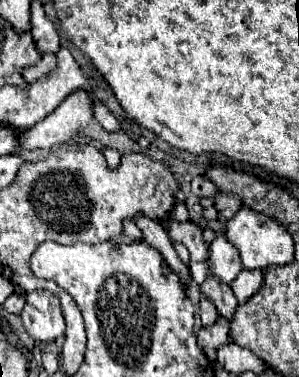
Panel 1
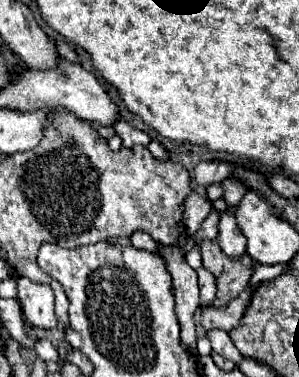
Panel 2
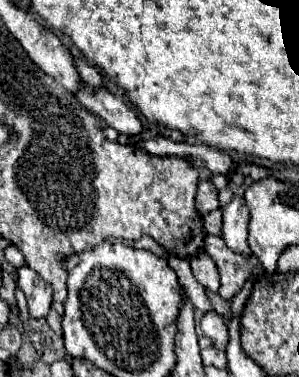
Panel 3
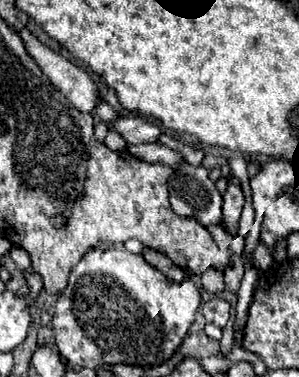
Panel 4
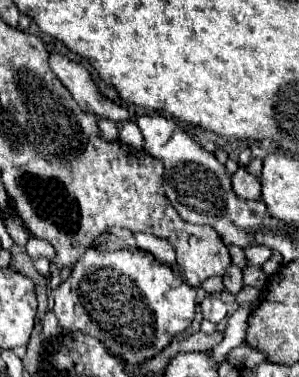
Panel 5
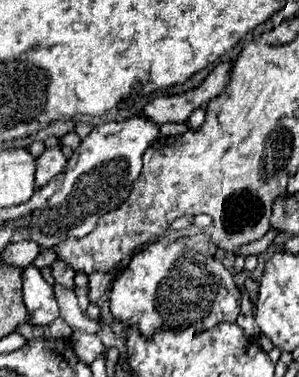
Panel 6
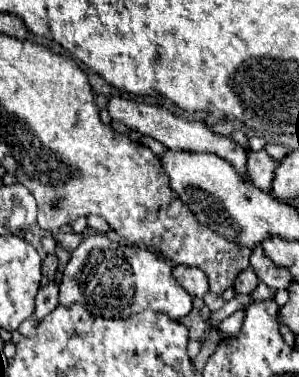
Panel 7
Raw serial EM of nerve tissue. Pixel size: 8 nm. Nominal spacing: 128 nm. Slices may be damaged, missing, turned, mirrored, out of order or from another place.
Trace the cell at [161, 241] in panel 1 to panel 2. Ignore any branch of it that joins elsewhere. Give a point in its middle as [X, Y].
[187, 290]

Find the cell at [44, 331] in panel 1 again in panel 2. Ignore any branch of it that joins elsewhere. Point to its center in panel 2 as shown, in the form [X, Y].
[38, 298]

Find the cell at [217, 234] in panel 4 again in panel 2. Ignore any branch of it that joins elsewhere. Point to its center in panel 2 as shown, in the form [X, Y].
[208, 231]

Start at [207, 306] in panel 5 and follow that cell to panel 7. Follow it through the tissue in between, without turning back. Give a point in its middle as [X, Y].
[192, 278]

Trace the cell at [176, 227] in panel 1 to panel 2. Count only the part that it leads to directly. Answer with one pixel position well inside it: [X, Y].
[233, 276]

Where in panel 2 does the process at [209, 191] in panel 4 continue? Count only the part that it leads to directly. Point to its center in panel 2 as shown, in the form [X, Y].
[197, 209]

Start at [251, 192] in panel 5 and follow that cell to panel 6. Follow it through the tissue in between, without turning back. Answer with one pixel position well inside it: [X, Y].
[50, 162]

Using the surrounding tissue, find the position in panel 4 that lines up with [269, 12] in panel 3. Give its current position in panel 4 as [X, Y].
[265, 16]

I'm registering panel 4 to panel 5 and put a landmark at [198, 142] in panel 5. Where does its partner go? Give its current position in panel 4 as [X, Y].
[194, 146]

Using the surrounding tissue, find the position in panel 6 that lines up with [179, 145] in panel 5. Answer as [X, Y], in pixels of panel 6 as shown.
[121, 137]

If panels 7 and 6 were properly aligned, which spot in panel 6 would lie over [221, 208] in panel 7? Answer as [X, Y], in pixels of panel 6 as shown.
[79, 200]

